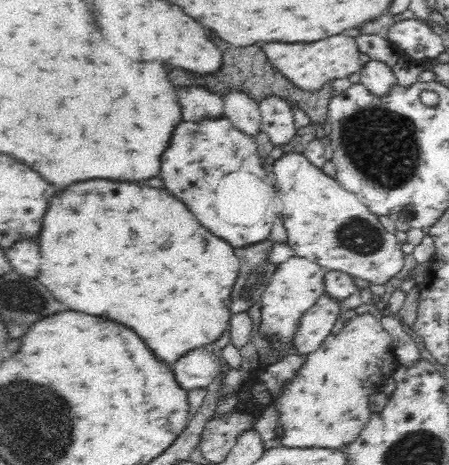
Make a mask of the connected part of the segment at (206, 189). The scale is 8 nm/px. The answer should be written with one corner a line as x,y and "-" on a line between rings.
224,114
182,120
162,154
170,162
160,168
164,186
194,208
208,230
230,241
234,248
270,236
274,222
282,217
282,201
270,169
262,163
254,135
236,127

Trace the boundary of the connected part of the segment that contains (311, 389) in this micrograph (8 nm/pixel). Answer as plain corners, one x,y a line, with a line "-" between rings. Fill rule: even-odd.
370,314
359,315
358,318
352,320
346,325
338,335
331,335
316,352
308,353
306,364
300,370
299,375
292,380
282,392
282,396
272,400
272,404
276,406
277,411
280,414
277,426
280,426
284,430
284,435
281,438
281,447
285,448
297,448
297,449
342,449
346,447
346,444
354,442
358,438
358,434
365,422
369,419
370,409
368,408
368,396
378,390
381,380
384,376
392,376
396,366
395,346
392,344
392,338
390,334
384,329
381,320
374,318

